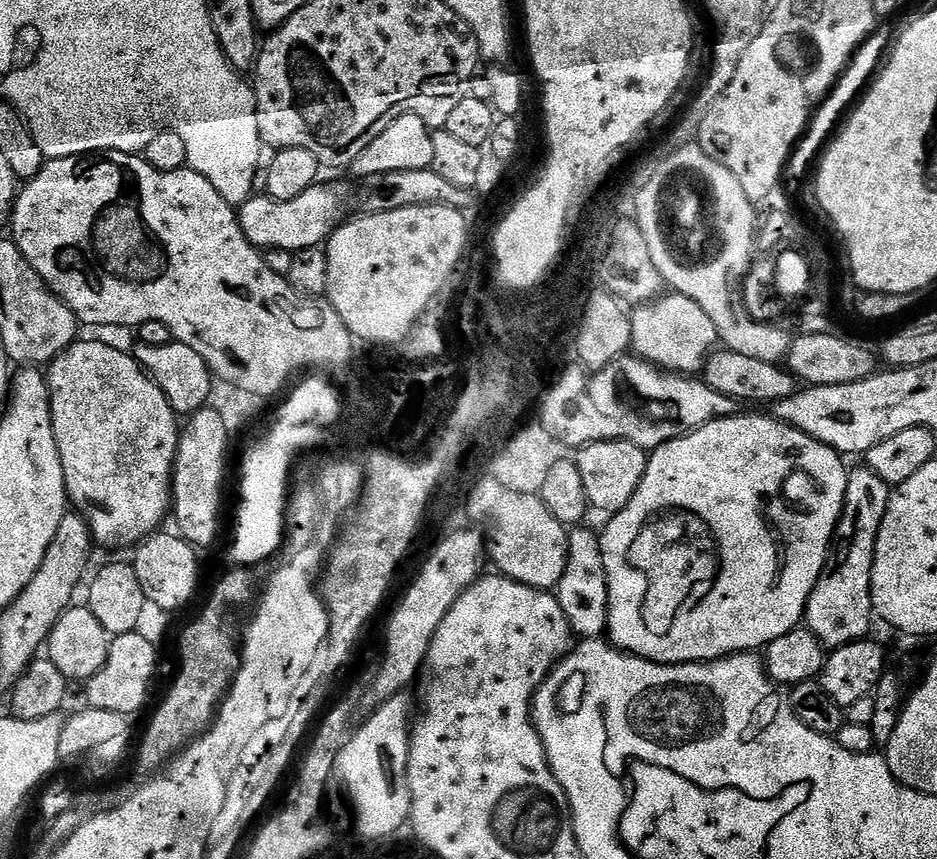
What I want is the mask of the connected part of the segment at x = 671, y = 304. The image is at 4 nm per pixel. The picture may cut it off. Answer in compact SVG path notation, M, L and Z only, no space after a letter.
M664 294L647 304L641 304L631 313L631 317L631 351L640 359L673 374L699 373L713 347L711 344L715 345L718 340L716 329L708 323L706 310L702 310L698 302L679 294Z

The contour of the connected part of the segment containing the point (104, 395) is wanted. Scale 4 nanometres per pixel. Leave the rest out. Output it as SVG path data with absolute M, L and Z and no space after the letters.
M77 339L66 351L61 352L52 361L46 372L48 393L52 403L52 429L58 442L58 454L62 458L62 474L64 485L68 491L69 505L88 521L88 529L92 531L93 541L97 545L105 544L108 548L120 548L123 544L139 545L141 540L148 539L153 532L161 527L164 515L169 515L172 507L172 467L176 464L176 447L180 441L181 425L176 425L178 414L170 406L166 394L152 381L151 376L140 367L135 355L123 352L112 344L103 344L100 340Z

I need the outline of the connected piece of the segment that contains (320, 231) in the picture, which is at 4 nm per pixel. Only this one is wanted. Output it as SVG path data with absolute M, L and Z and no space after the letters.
M317 182L298 198L273 200L271 196L253 195L246 203L239 205L240 228L248 241L261 250L277 248L297 252L303 248L318 248L340 227L344 216L344 196L332 184Z

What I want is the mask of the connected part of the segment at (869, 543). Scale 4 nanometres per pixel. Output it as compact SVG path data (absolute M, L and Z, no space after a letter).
M867 466L852 468L846 482L846 498L826 566L808 599L803 623L816 635L825 649L841 648L869 635L874 621L872 607L872 571L878 542L878 530L886 514L890 486Z

